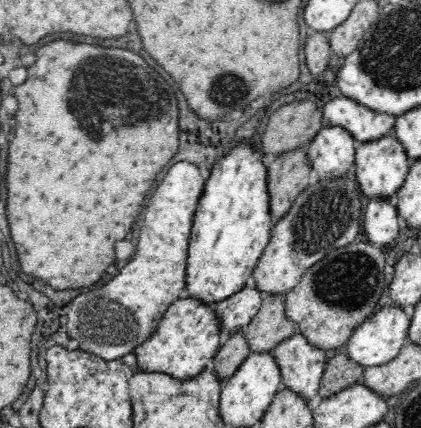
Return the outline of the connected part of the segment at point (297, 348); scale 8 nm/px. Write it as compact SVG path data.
M300 332L282 340L272 351L281 372L282 386L312 402L319 394L328 352L312 346Z

